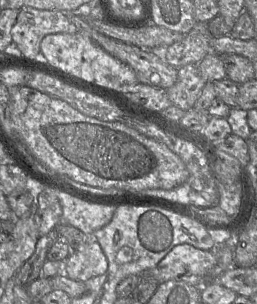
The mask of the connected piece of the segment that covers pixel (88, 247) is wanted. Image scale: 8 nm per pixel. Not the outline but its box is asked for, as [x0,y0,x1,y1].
[61,237,108,282]

